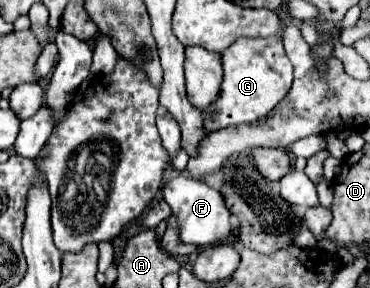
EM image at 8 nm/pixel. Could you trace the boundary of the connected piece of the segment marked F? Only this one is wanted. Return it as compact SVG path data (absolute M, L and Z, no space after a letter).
M181 174L165 186L163 198L169 204L171 214L177 220L179 236L185 244L195 244L195 246L203 248L203 246L211 246L231 234L231 212L225 208L221 192L209 188L203 180L195 180L195 178Z

